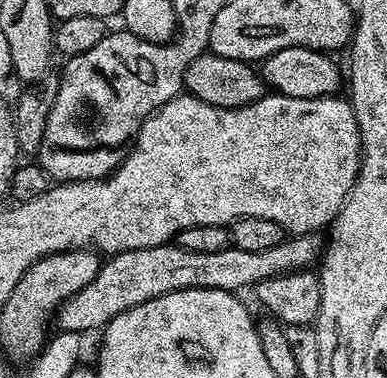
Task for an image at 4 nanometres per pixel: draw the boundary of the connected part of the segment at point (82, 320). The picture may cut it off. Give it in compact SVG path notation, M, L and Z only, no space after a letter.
M322 233L296 234L284 237L277 248L265 248L265 252L241 252L234 248L228 248L221 252L189 252L177 244L166 246L154 246L153 248L137 248L129 252L112 254L100 265L97 276L81 288L69 300L65 300L57 311L58 329L69 333L82 335L85 330L102 331L121 312L133 308L137 304L145 304L145 300L153 300L165 296L169 292L181 292L193 288L213 288L214 290L229 290L232 292L243 292L243 289L253 288L261 280L266 278L277 278L280 274L293 274L296 272L307 272L322 259L325 249L325 238Z

